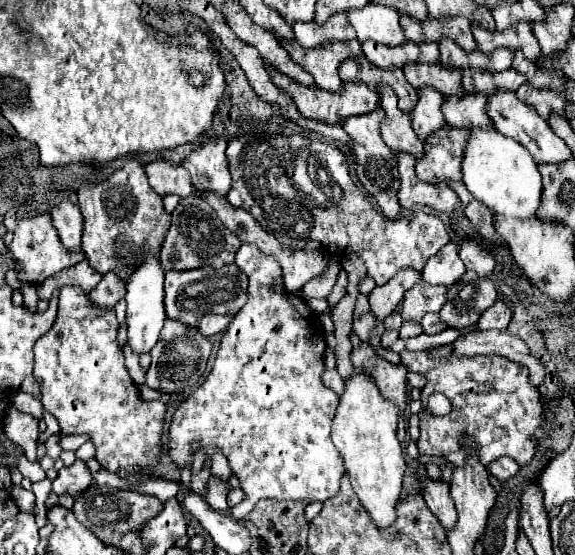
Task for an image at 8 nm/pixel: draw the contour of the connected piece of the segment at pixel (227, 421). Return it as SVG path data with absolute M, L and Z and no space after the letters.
M242 245L236 251L236 265L250 281L248 303L234 315L232 323L224 331L208 379L174 411L168 431L168 453L174 463L184 469L194 461L194 443L198 443L200 449L208 445L220 447L234 477L240 481L240 489L246 493L246 499L230 509L232 517L242 521L264 497L304 503L326 501L338 495L340 479L346 471L338 449L330 439L338 395L322 383L326 333L320 331L318 321L310 321L313 313L301 297L284 289L274 289L282 275L282 269L274 263L274 259L260 255L254 245Z

